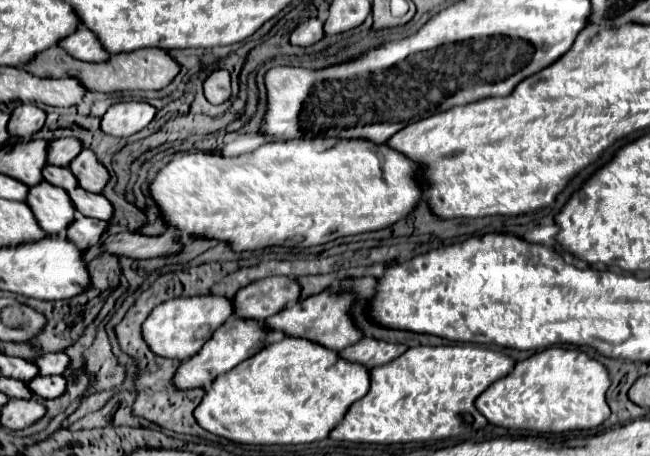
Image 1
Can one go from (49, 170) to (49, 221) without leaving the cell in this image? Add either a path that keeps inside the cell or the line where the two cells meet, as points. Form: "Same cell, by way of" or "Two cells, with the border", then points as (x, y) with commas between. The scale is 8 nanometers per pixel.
Two cells, with the border (43, 180), (47, 181), (48, 183), (51, 183), (52, 185), (55, 185), (56, 187), (62, 187), (62, 189), (65, 189), (68, 192)

